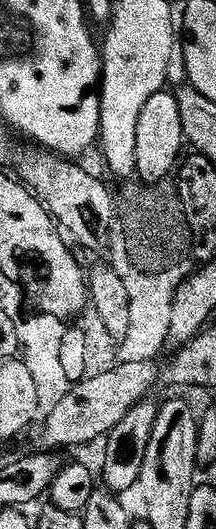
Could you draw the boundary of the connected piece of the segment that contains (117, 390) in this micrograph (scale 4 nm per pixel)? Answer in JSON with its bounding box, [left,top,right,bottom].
[37,361,157,453]

